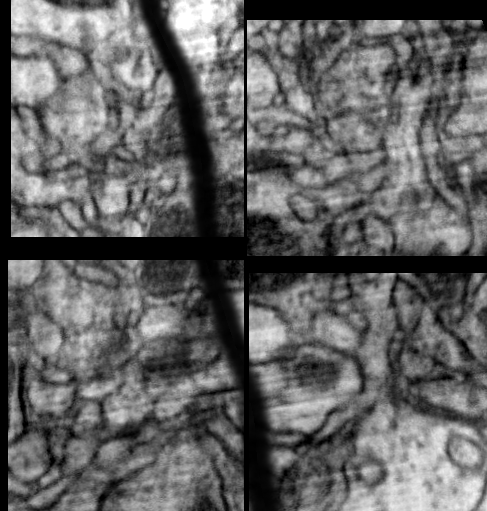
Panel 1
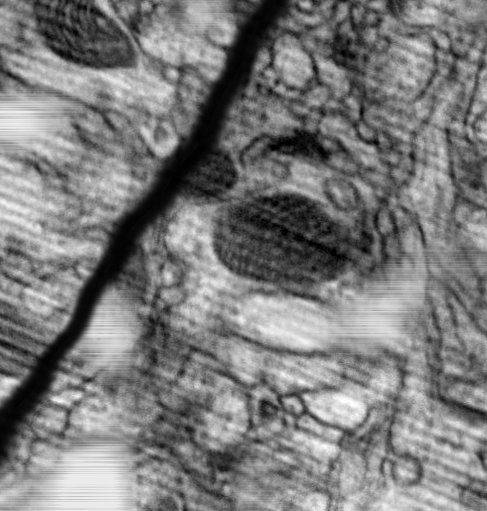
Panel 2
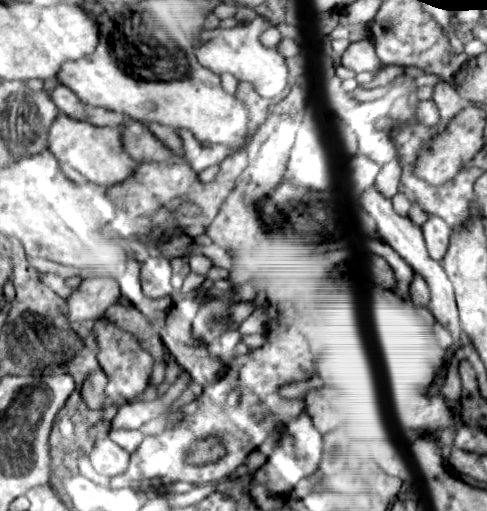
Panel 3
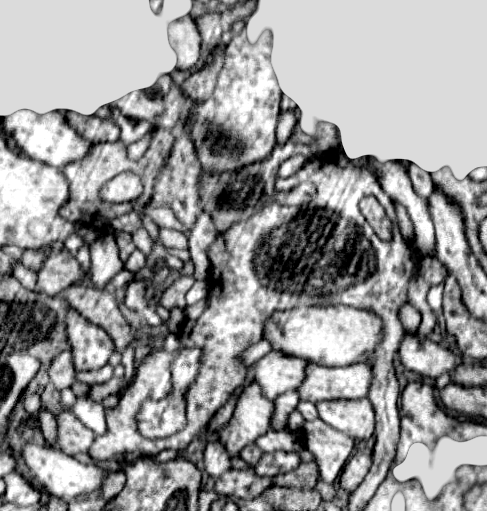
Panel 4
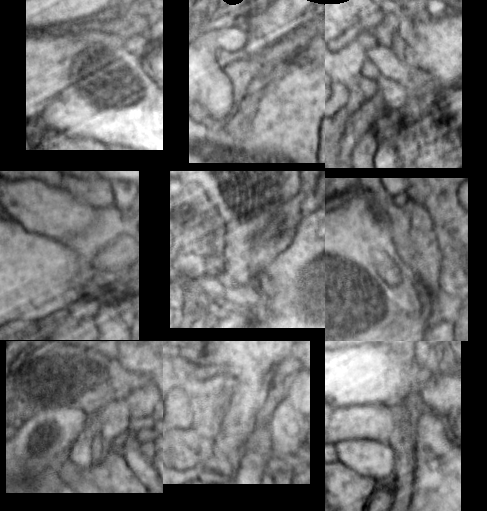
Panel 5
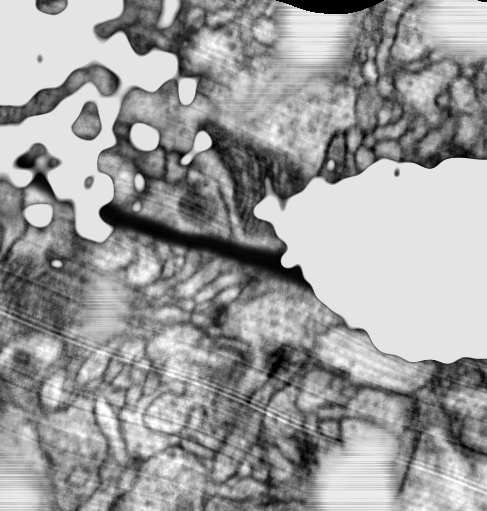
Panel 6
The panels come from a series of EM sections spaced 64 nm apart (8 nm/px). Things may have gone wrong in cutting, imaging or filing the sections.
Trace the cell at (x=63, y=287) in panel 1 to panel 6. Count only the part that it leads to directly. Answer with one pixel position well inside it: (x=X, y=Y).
(x=134, y=350)

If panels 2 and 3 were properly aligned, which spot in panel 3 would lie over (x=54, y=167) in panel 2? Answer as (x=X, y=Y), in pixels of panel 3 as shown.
(x=84, y=175)

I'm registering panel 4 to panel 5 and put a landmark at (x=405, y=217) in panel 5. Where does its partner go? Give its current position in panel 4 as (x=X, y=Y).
(x=406, y=177)

